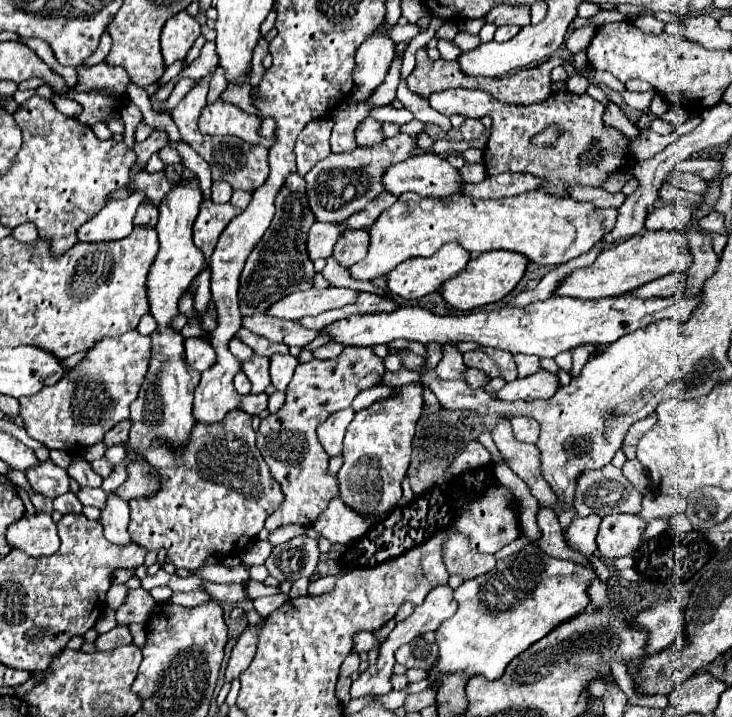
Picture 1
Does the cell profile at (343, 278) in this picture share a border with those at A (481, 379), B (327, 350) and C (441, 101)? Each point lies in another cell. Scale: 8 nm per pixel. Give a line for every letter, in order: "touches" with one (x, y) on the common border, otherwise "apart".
A: apart
B: apart
C: apart

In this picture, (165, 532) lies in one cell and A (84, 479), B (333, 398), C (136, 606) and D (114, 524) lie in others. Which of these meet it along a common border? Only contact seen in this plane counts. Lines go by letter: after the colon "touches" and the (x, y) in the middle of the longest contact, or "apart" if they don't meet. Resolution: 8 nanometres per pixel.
A: apart
B: touches (272, 476)
C: apart
D: touches (129, 522)

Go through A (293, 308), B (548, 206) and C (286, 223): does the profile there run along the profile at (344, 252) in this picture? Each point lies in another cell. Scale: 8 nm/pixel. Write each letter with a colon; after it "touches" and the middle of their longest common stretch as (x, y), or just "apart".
A: apart
B: touches (366, 251)
C: apart

